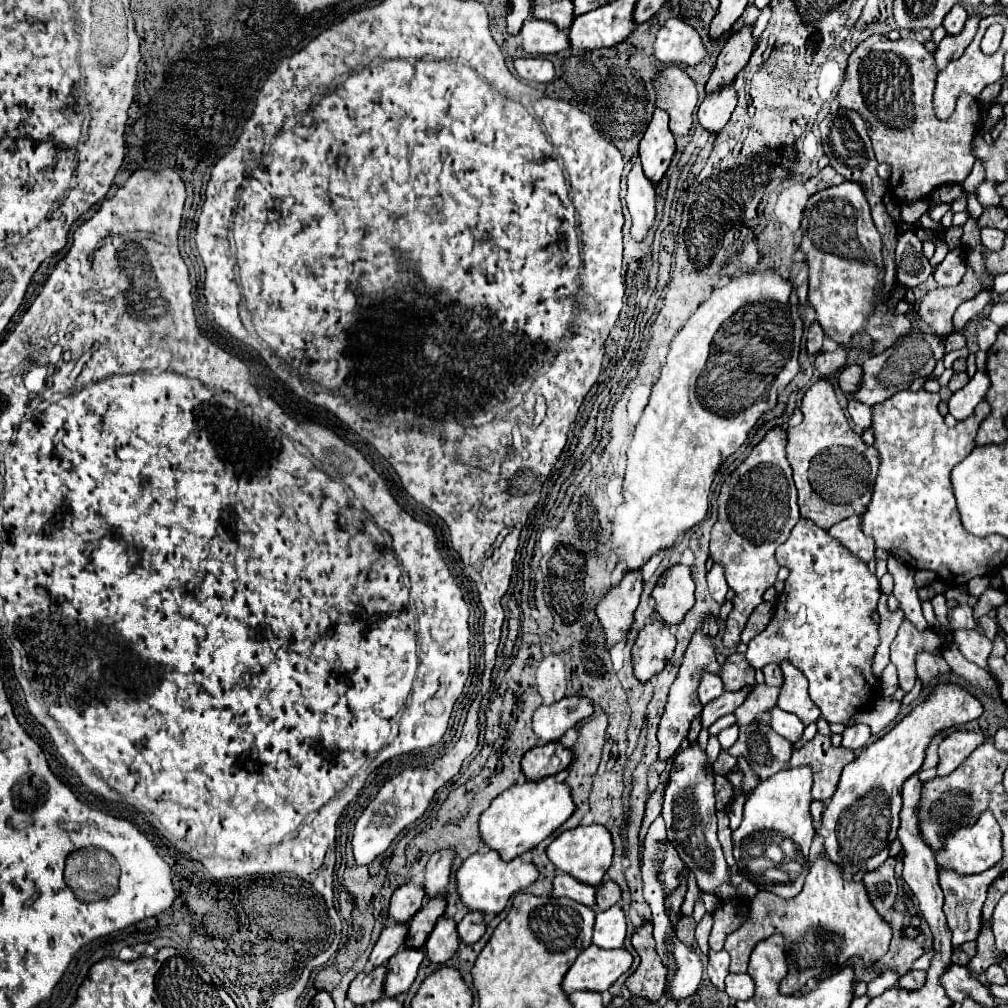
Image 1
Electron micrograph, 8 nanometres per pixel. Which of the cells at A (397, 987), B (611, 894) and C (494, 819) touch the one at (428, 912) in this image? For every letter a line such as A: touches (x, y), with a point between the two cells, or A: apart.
A: touches (413, 947)
B: apart
C: apart

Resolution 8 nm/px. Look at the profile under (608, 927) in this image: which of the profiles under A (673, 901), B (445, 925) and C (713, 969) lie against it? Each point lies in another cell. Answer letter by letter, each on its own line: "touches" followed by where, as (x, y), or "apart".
A: apart
B: apart
C: apart

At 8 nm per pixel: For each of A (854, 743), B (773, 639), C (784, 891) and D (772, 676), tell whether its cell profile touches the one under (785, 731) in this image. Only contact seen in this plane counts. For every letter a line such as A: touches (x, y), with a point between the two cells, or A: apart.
A: apart
B: apart
C: apart
D: apart

